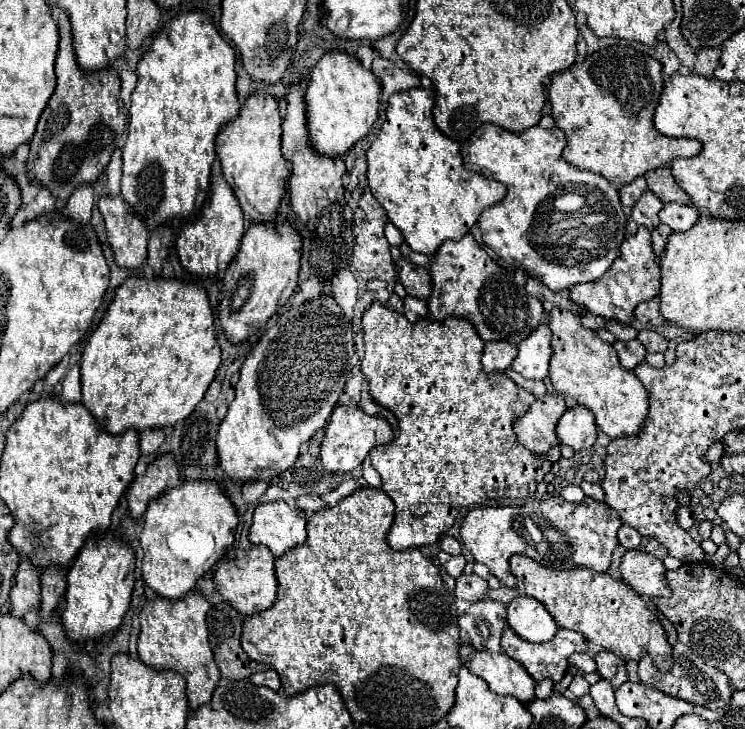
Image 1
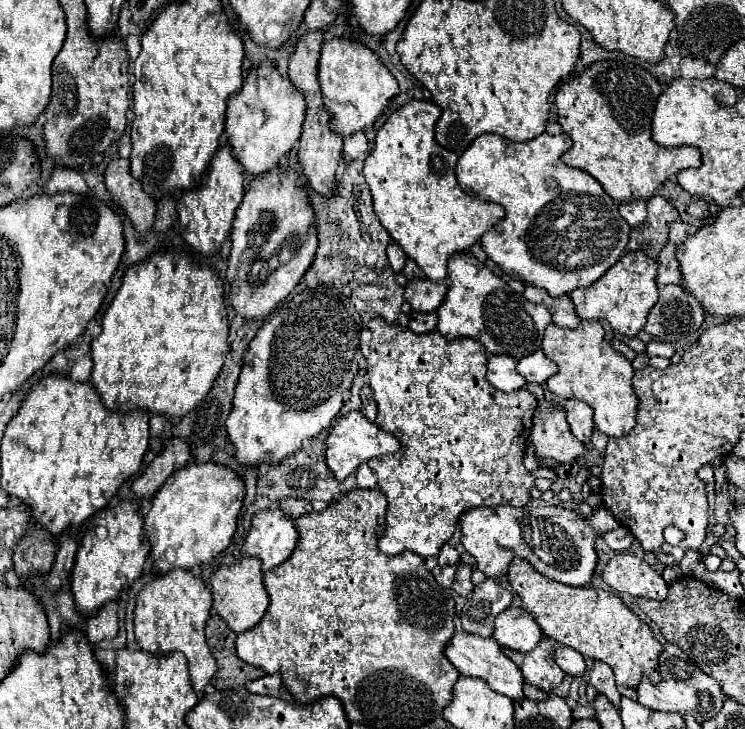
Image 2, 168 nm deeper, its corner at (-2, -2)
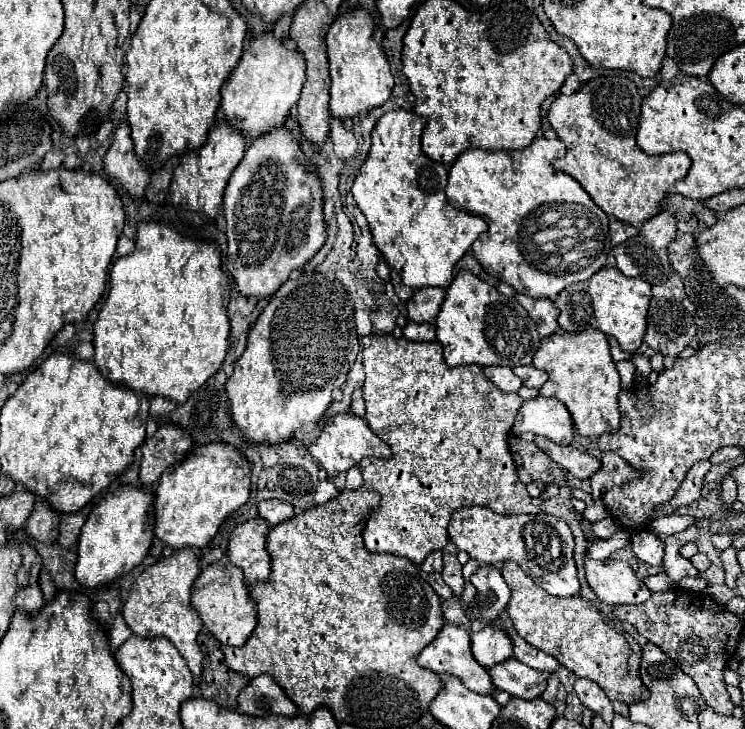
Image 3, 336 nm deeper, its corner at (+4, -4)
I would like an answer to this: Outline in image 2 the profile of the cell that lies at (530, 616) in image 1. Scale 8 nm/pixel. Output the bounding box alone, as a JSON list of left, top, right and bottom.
[495,606,543,652]

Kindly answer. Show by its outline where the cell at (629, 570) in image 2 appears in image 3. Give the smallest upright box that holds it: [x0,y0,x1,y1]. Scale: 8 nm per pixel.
[583,554,651,606]

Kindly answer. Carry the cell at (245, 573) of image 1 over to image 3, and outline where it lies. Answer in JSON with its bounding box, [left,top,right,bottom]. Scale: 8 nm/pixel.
[191,564,257,646]

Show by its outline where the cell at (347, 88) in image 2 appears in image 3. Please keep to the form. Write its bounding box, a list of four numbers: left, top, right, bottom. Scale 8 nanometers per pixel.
[327,10,393,120]

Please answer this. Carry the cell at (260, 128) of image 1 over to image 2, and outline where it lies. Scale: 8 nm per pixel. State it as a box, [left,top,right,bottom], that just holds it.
[225,62,305,180]

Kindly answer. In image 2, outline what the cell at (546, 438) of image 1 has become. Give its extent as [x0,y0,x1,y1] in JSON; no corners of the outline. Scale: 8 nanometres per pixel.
[531,400,585,462]

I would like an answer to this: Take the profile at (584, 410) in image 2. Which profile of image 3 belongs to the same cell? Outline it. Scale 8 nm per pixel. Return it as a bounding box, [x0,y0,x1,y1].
[515,396,573,446]

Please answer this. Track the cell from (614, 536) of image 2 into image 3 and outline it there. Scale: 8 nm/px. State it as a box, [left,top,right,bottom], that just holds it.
[591,516,617,540]

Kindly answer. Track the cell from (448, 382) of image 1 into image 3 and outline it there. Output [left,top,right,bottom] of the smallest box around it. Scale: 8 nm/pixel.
[359,334,541,564]

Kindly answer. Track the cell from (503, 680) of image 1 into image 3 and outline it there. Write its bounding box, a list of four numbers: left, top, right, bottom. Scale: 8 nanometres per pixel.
[417,622,495,694]

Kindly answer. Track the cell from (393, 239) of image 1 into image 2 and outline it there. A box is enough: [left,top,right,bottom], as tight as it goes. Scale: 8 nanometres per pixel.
[387,242,405,274]

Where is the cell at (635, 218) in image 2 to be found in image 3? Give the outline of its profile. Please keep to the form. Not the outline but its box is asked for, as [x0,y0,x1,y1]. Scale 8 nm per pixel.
[609,220,639,248]

